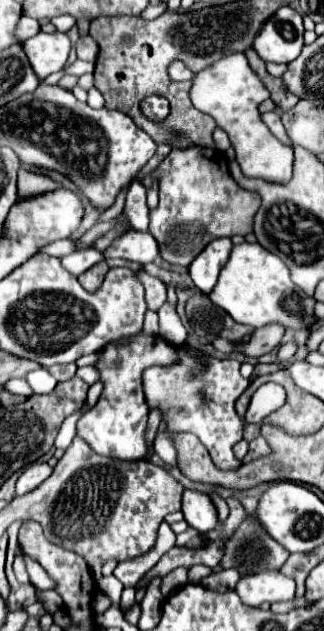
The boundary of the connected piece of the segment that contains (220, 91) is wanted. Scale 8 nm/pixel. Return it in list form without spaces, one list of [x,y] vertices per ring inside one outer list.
[[[244,53],[226,55],[218,63],[212,63],[210,67],[198,71],[192,77],[192,105],[198,111],[210,115],[216,121],[216,125],[228,133],[242,173],[246,177],[260,177],[270,183],[286,183],[292,177],[294,151],[282,141],[278,141],[260,117],[258,105],[268,97],[270,93],[266,91],[258,75],[250,69]]]

